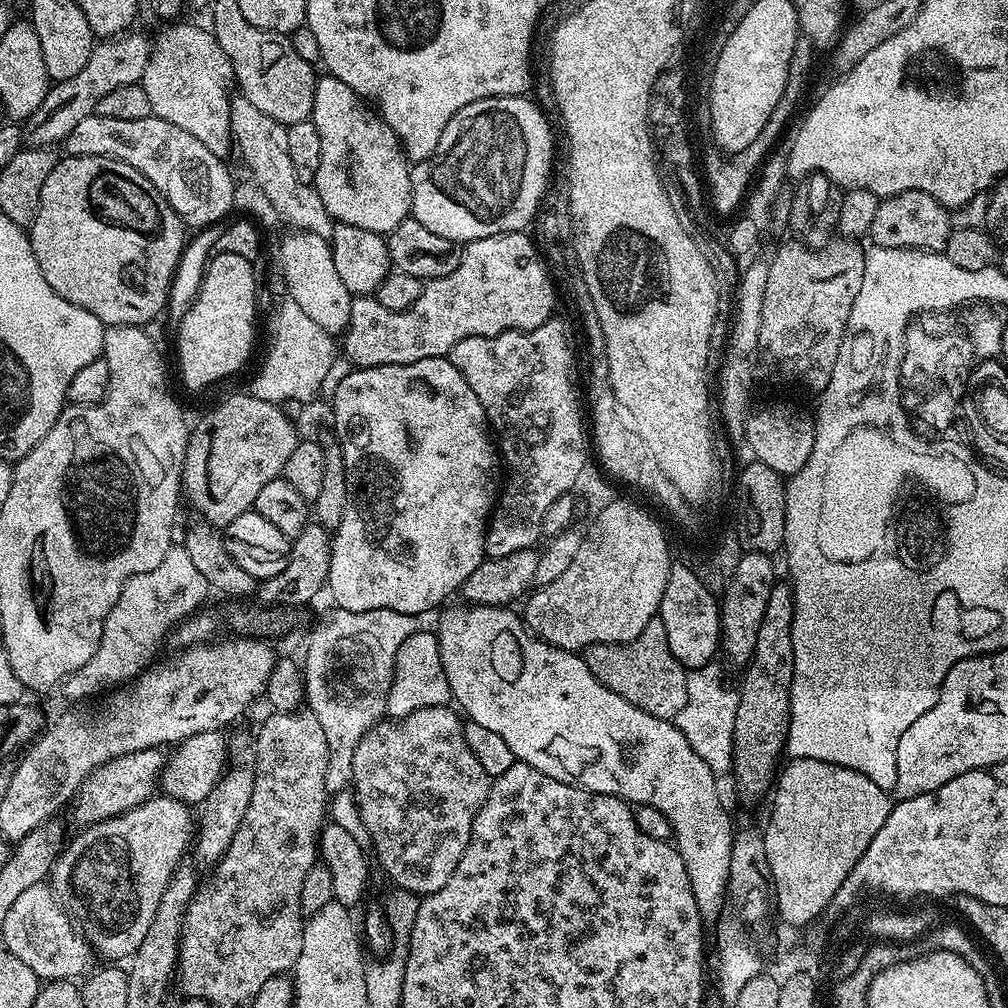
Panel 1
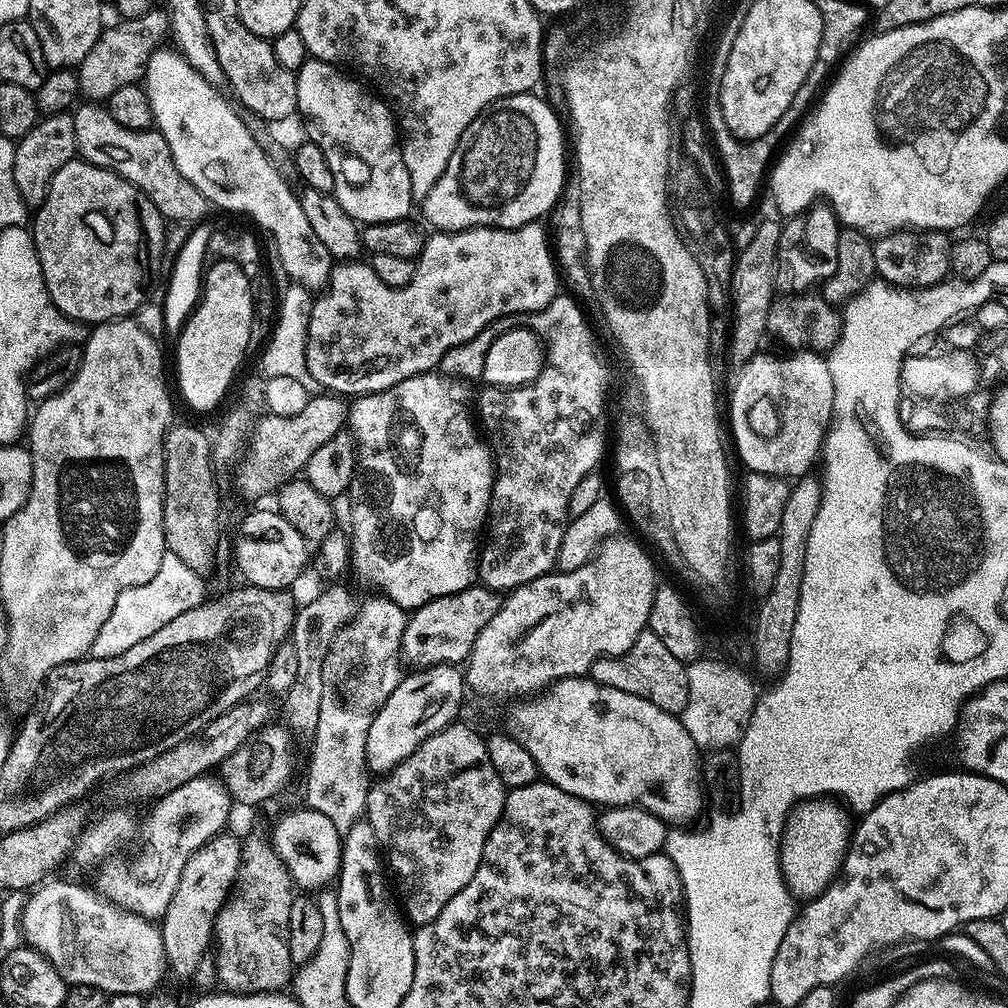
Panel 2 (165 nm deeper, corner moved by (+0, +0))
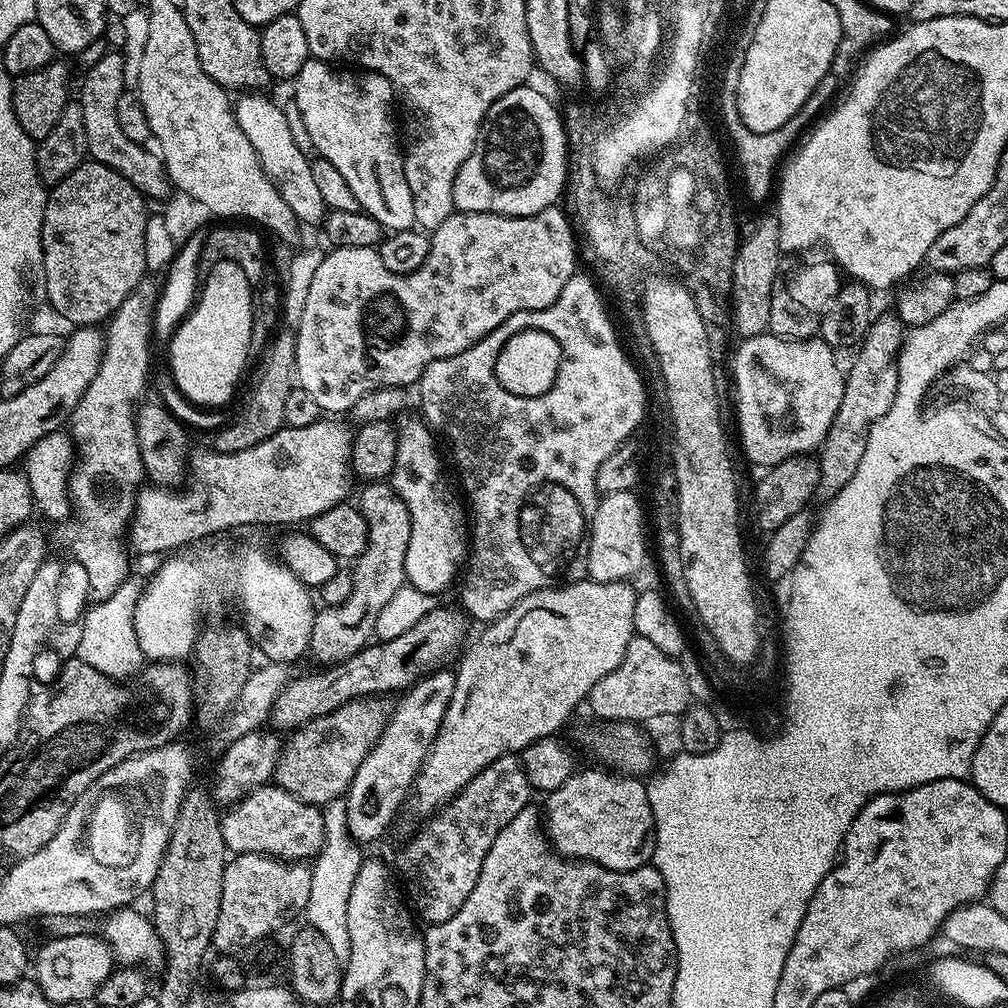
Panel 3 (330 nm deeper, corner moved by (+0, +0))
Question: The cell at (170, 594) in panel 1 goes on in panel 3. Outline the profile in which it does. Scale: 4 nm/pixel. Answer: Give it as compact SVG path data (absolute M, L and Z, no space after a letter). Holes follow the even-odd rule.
M130 574L122 582L122 586L118 586L118 590L110 594L110 598L95 601L83 613L79 621L82 638L79 639L75 659L86 662L86 666L94 666L94 670L113 678L135 677L145 667L146 661L134 630L134 606L144 591L145 583L143 575L140 577Z

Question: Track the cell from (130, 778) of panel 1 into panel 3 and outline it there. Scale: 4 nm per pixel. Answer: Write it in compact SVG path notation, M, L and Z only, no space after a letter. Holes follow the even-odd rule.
M435 606L410 627L406 634L401 634L392 641L369 643L367 648L362 648L350 659L325 667L320 670L324 672L318 672L314 676L291 679L278 694L267 723L277 733L284 734L301 728L303 724L309 724L322 714L338 710L349 700L376 698L384 694L380 692L403 693L429 670L439 669L443 660L450 659L452 655L455 657L465 647L464 635L468 632L468 624L470 625L469 617L459 607Z

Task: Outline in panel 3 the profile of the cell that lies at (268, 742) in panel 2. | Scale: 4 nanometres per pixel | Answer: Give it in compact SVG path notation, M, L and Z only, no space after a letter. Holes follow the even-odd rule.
M380 698L349 700L338 710L330 714L322 714L311 720L309 724L303 724L301 728L295 729L287 737L289 740L283 741L280 758L276 762L275 783L290 794L294 794L294 798L307 804L323 806L334 799L343 797L352 785L354 774L358 774L358 766L362 766L366 754L370 754L370 750L378 742L378 738L388 724L390 708L382 701L383 699Z

